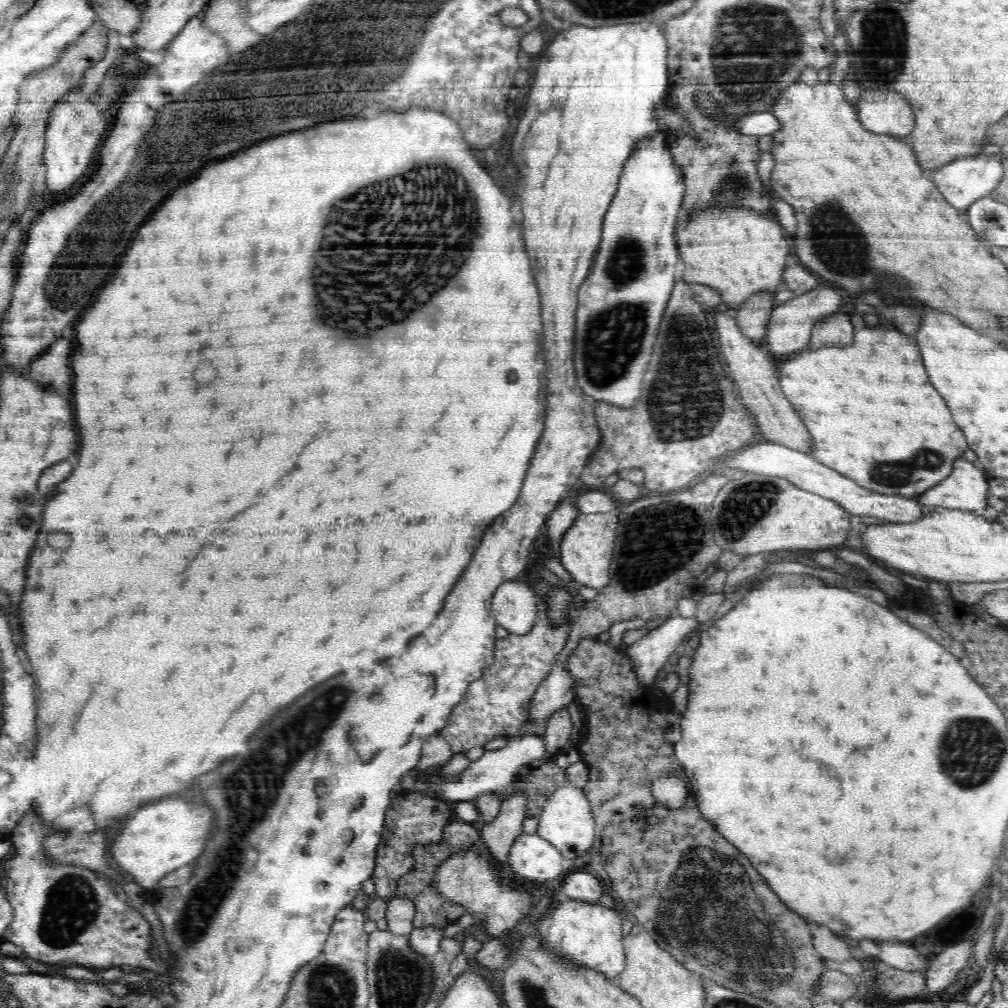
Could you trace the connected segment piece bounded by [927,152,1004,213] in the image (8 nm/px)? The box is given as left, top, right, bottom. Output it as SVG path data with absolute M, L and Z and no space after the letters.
M982 152L980 155L957 158L940 168L927 172L927 174L946 202L964 213L970 204L974 204L978 198L992 192L992 189L1001 181L1004 171L1001 154L986 157Z

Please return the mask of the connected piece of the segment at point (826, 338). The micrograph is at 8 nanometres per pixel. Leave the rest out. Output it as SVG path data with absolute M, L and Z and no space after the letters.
M834 313L814 325L808 349L850 345L854 342L854 332L854 325L848 315Z

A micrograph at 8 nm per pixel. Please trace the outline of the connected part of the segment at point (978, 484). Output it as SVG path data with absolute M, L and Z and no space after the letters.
M965 459L954 461L954 470L950 476L942 480L942 483L936 484L933 488L926 490L918 496L918 502L923 506L929 506L932 509L956 509L964 511L981 512L988 505L986 496L989 492L990 477L981 469Z

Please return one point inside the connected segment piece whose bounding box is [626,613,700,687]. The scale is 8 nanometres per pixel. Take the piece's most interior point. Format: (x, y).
(648, 655)

